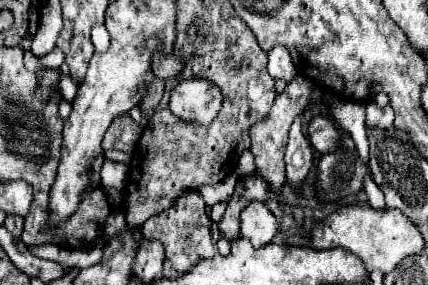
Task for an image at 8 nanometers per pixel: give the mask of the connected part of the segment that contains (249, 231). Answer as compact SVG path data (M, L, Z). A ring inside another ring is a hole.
M252 201L242 213L240 225L242 237L246 237L254 247L268 245L280 231L278 217L260 201Z

